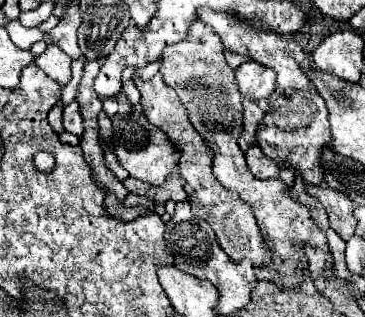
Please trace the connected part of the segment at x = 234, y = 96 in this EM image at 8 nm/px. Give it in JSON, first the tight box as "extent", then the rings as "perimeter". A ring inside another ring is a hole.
{"extent":[160,22,328,290],"perimeter":[[[194,22],[194,26],[190,26],[190,36],[184,42],[164,50],[160,74],[166,86],[176,90],[180,102],[186,104],[190,122],[212,148],[212,172],[218,182],[230,192],[242,196],[254,212],[266,246],[272,252],[272,268],[256,268],[256,278],[272,280],[286,290],[298,290],[298,286],[304,282],[304,270],[308,268],[304,246],[310,244],[312,248],[322,248],[328,252],[326,236],[316,228],[306,206],[290,198],[288,188],[280,180],[256,180],[248,170],[244,152],[238,146],[238,136],[242,132],[242,96],[238,84],[234,82],[234,70],[224,60],[224,46],[220,36],[210,26]]]}

